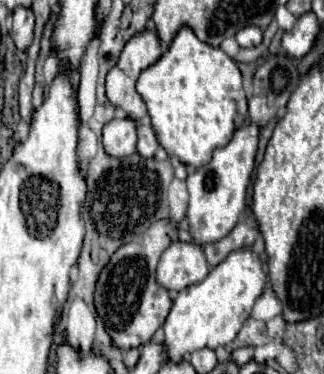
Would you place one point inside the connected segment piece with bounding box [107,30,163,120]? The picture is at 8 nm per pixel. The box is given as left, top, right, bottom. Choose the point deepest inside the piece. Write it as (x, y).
(143, 48)

